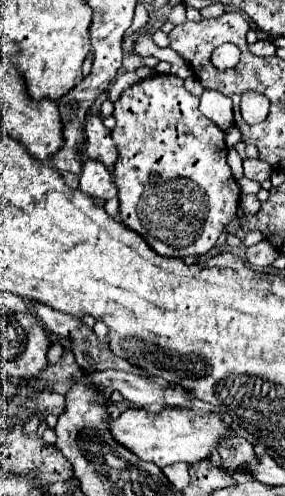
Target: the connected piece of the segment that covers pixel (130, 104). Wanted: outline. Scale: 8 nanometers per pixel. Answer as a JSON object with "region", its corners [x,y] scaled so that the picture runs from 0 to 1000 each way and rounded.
{"region":[[[537,151],[460,171],[404,208],[396,232],[411,252],[389,276],[418,304],[396,345],[425,409],[425,446],[481,466],[530,502],[572,518],[649,522],[719,514],[747,502],[789,454],[825,438],[846,401],[846,377],[796,333],[789,264],[698,224],[698,196],[670,192],[642,159],[614,151]]]}

